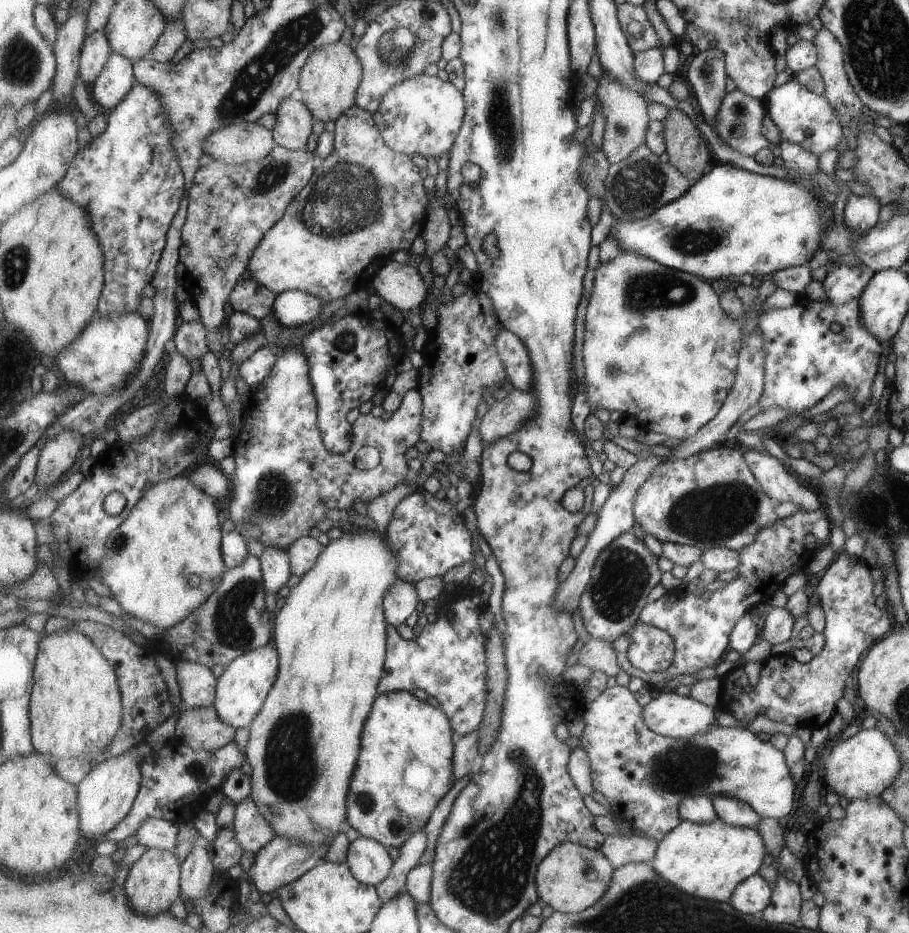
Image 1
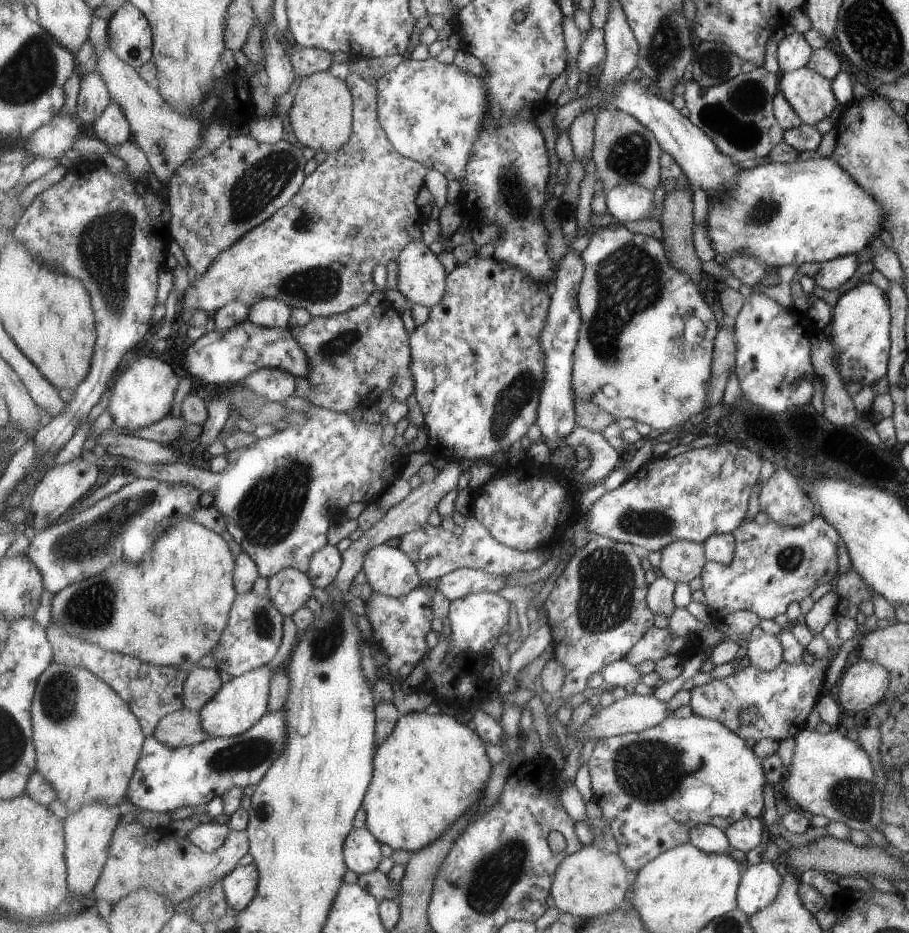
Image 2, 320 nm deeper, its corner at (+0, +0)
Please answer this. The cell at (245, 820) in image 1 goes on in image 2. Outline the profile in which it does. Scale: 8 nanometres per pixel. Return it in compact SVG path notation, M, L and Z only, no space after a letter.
M138 821L118 822L110 855L103 869L102 878L95 887L96 900L105 900L111 908L140 888L148 888L171 899L177 906L189 900L199 891L221 883L237 867L241 858L250 852L250 836L247 831L232 830L228 841L212 853L204 851L187 836L179 836L175 828L147 827Z

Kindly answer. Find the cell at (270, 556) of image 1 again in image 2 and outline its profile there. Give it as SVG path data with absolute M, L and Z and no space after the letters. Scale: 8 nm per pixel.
M295 567L284 568L269 579L270 599L284 616L293 616L305 607L315 590L311 577Z

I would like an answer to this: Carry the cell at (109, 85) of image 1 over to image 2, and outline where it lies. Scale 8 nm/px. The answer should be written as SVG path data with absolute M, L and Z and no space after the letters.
M113 100L93 127L97 138L107 146L134 142L130 120L125 116L121 105Z

